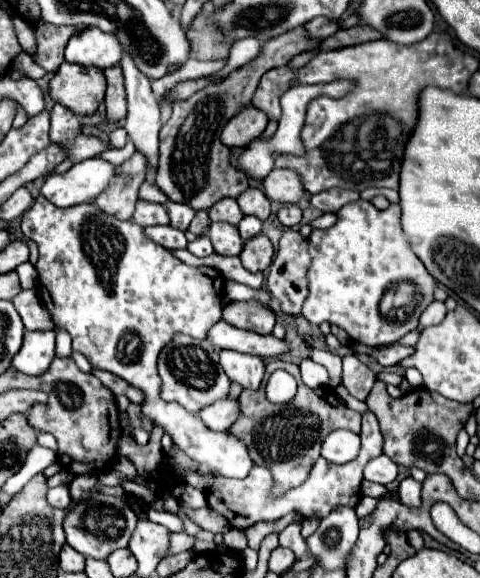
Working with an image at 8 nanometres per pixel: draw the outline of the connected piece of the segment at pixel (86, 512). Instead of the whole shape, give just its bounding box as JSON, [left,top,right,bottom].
[63,486,139,560]

